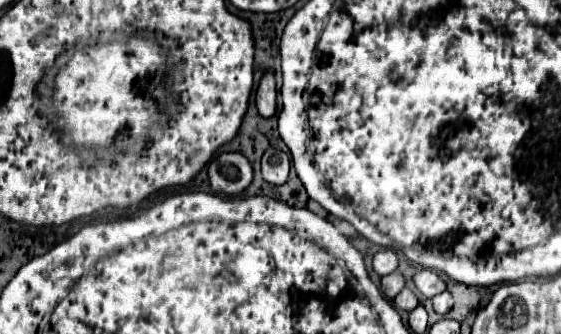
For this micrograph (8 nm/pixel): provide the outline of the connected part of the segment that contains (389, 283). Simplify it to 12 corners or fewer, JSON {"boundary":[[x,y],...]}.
{"boundary":[[399,271],[381,277],[381,289],[393,299],[405,279]]}

